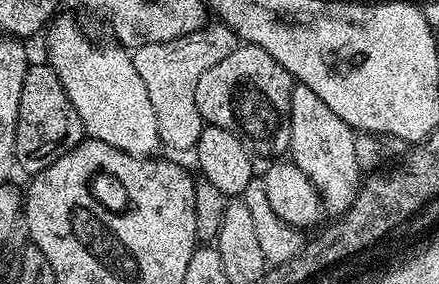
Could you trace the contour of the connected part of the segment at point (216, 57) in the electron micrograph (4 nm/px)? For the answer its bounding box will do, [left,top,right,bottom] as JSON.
[134,23,236,153]

